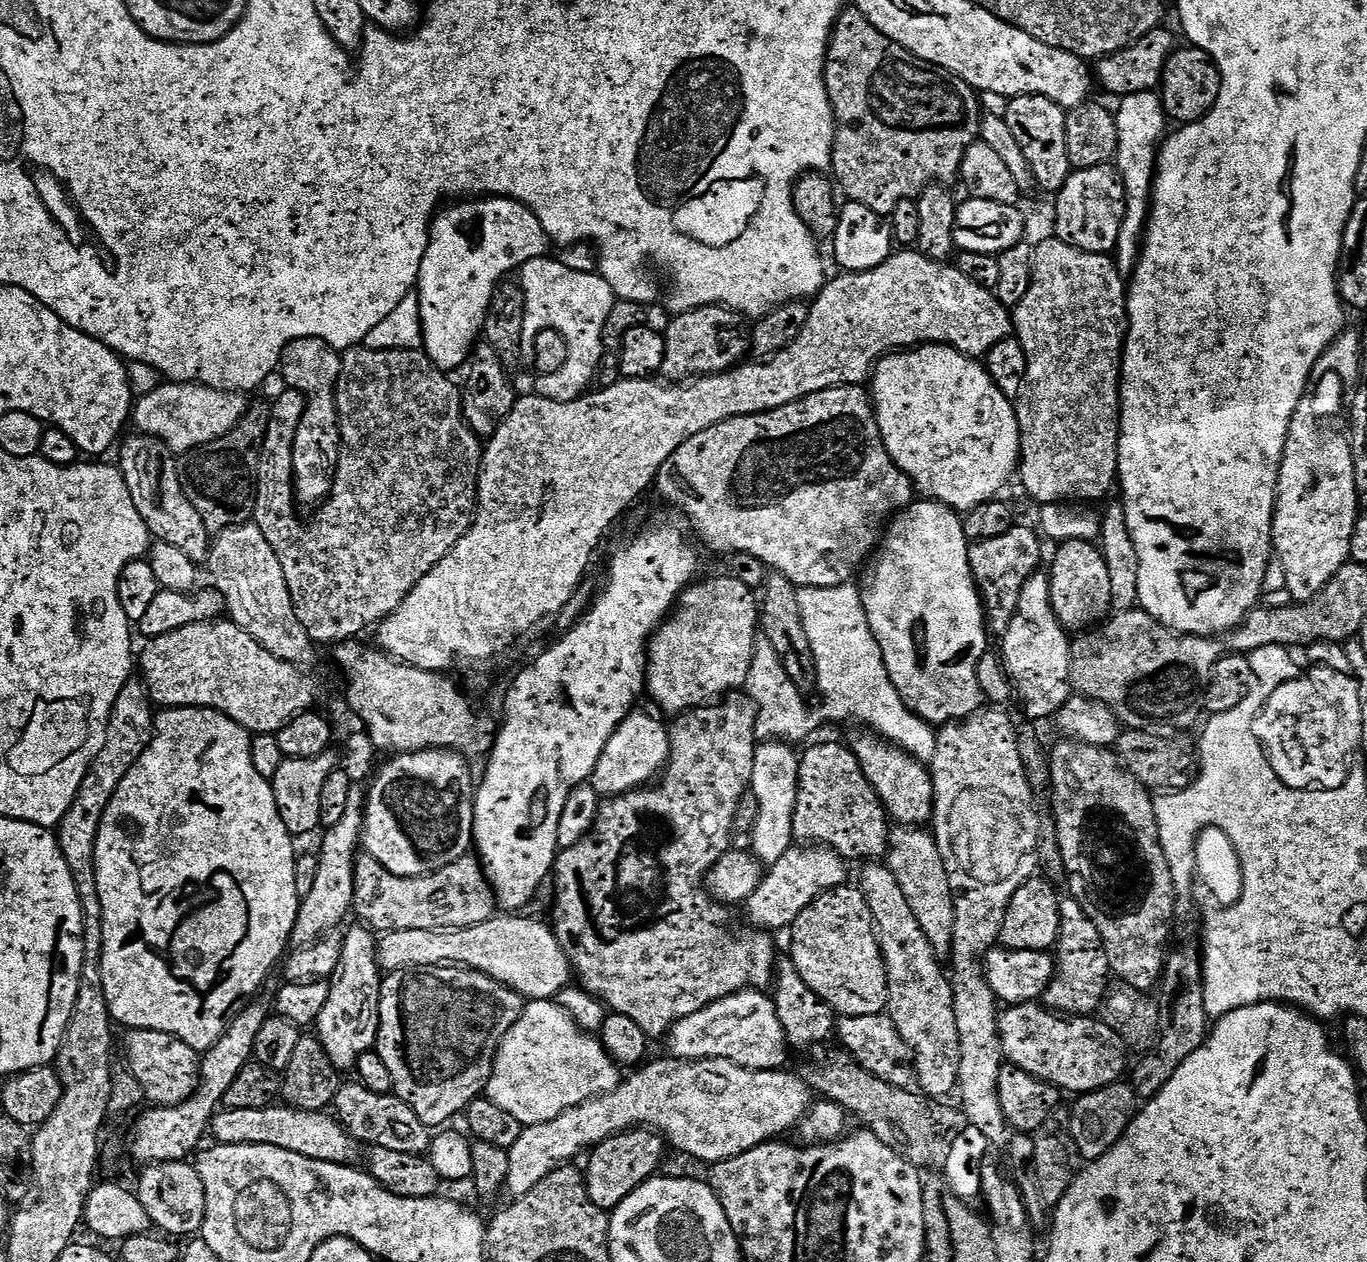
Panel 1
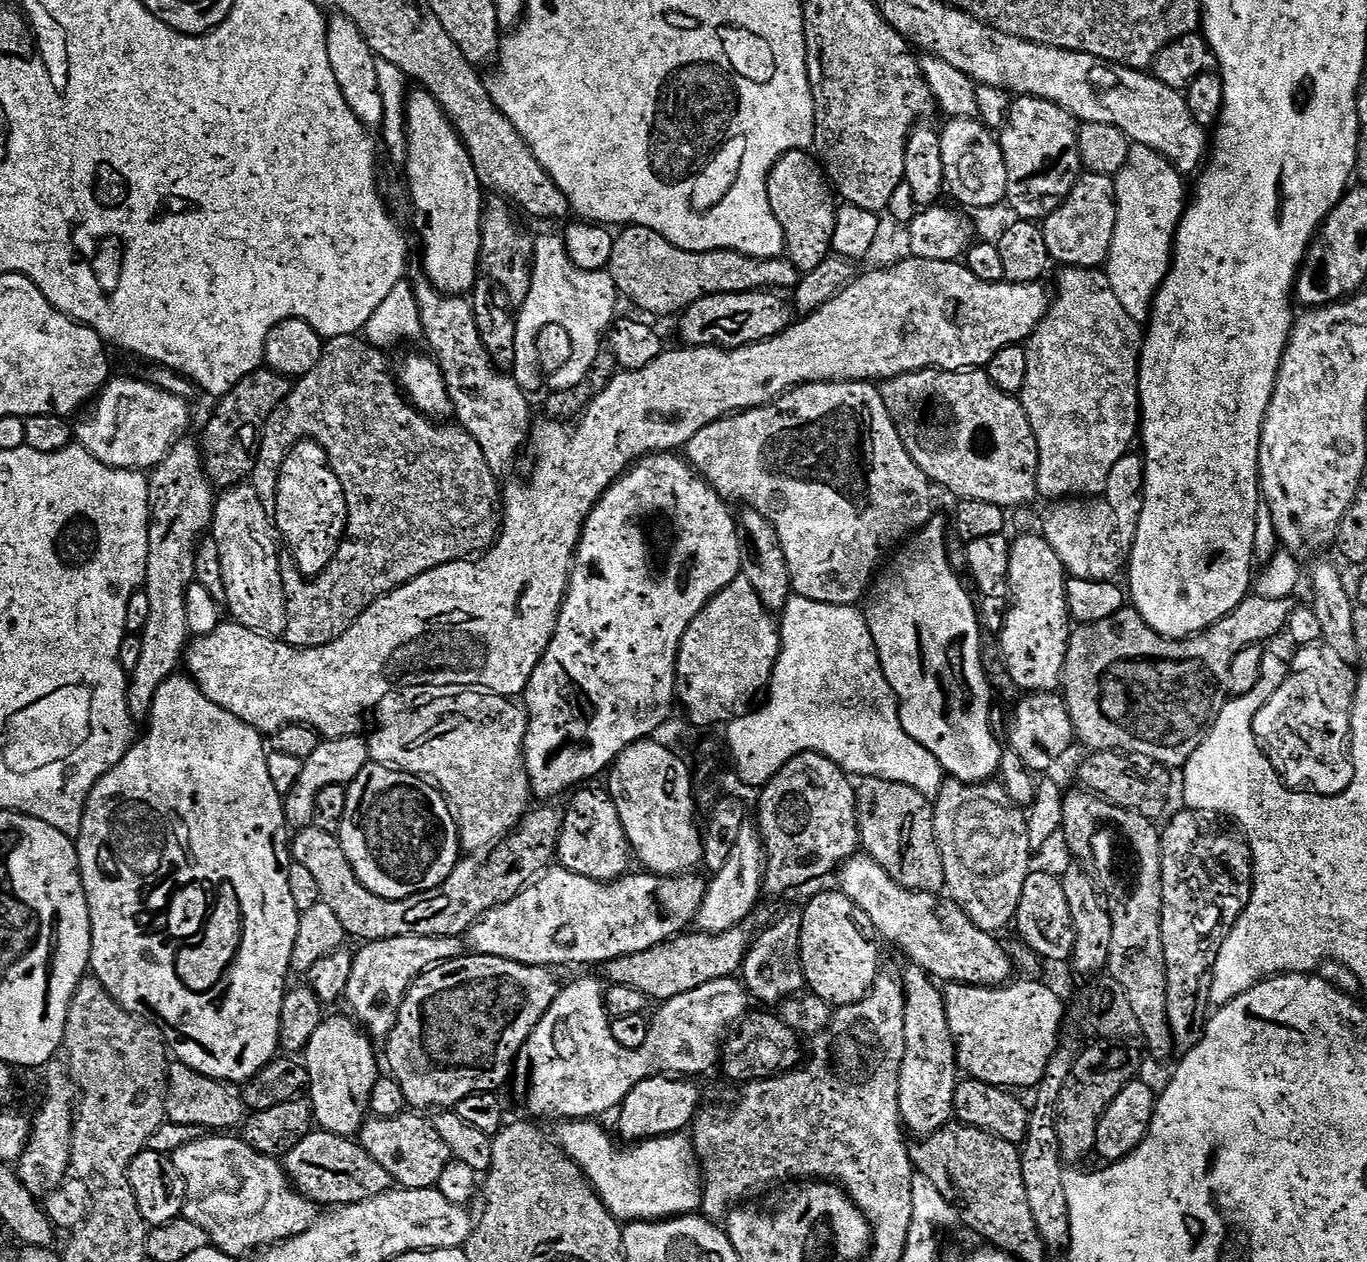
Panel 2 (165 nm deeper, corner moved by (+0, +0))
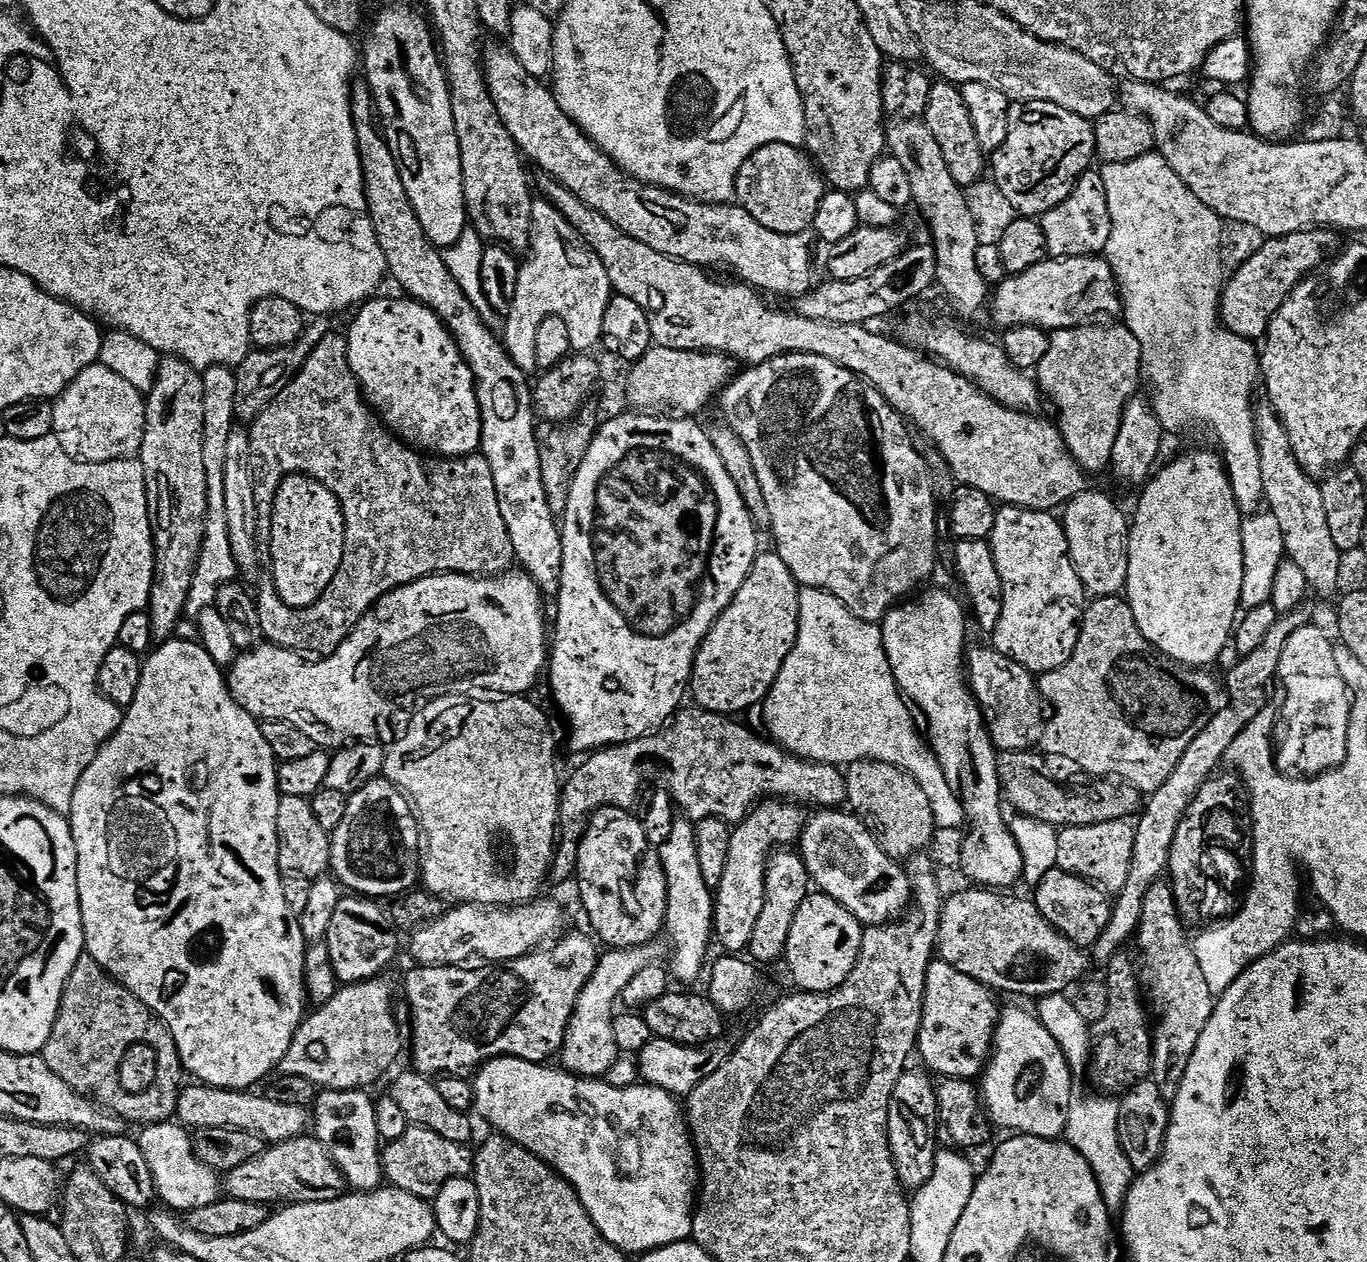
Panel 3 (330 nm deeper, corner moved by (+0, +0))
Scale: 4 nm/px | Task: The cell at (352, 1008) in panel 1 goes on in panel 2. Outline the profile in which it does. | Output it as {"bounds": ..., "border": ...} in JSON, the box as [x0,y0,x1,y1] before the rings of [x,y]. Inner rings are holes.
{"bounds":[302,1015,382,1138],"border":[[[329,1015],[320,1023],[318,1030],[314,1030],[314,1038],[310,1038],[303,1050],[302,1063],[308,1071],[306,1096],[311,1103],[313,1121],[325,1132],[352,1138],[359,1133],[360,1127],[370,1115],[371,1090],[382,1076],[382,1064],[381,1061],[380,1064],[376,1061],[376,1052],[372,1049],[373,1037],[369,1036],[351,1015],[343,1015]]]}

